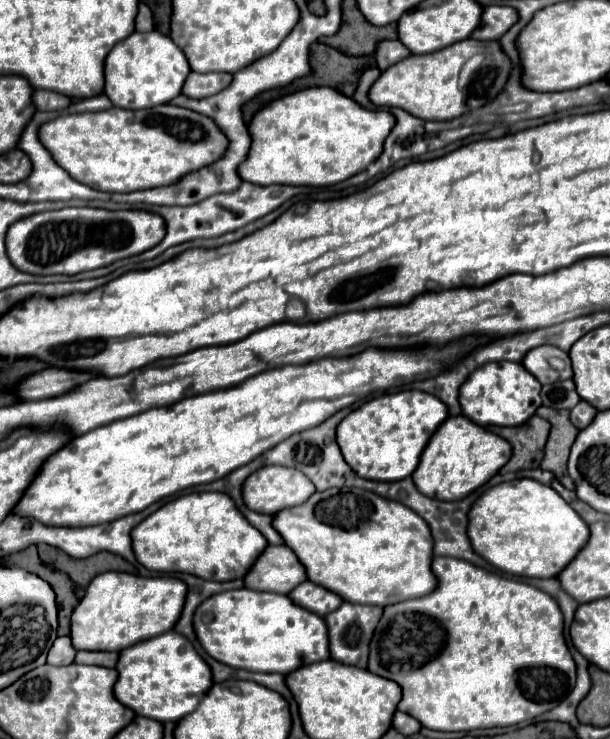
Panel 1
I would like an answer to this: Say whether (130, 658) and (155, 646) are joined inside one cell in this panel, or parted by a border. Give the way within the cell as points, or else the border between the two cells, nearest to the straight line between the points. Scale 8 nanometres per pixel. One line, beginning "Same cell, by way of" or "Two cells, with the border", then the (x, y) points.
Same cell, by way of (142, 653)

